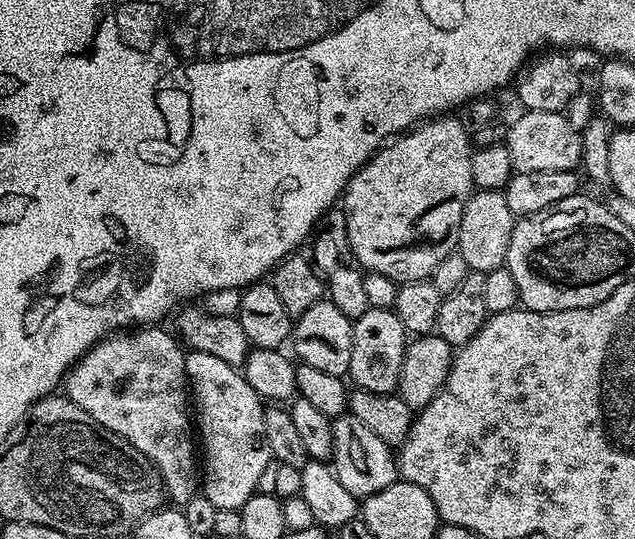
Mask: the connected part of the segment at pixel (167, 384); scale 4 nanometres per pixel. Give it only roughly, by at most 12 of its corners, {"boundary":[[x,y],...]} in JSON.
{"boundary":[[147,324],[97,342],[64,394],[200,494],[186,354]]}

